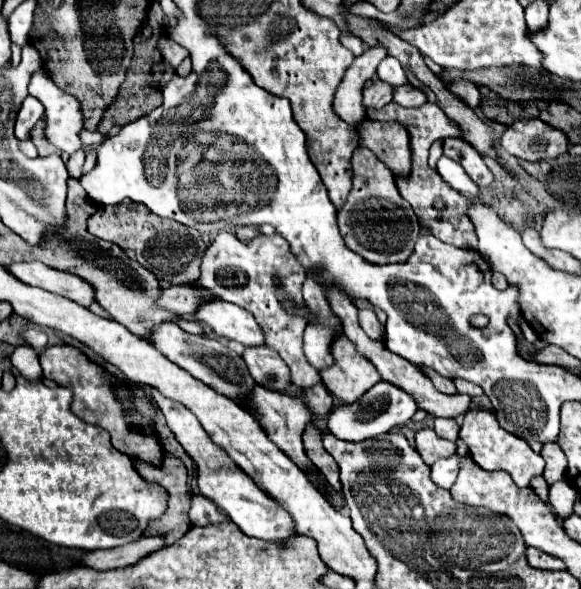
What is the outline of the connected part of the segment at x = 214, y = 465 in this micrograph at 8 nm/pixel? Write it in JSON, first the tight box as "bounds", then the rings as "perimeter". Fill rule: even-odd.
{"bounds":[150,391,294,543],"perimeter":[[[152,391],[150,397],[156,401],[158,409],[164,413],[168,427],[172,429],[172,433],[176,435],[180,445],[186,449],[186,453],[198,465],[198,487],[204,497],[214,501],[238,525],[238,529],[250,537],[256,537],[262,541],[284,543],[288,537],[294,535],[292,519],[288,517],[288,513],[284,509],[280,509],[280,505],[276,505],[276,501],[270,501],[270,497],[266,493],[262,493],[256,487],[256,483],[218,445],[212,443],[212,439],[202,429],[200,421],[196,421],[196,417],[184,405],[164,399],[156,391]]]}

